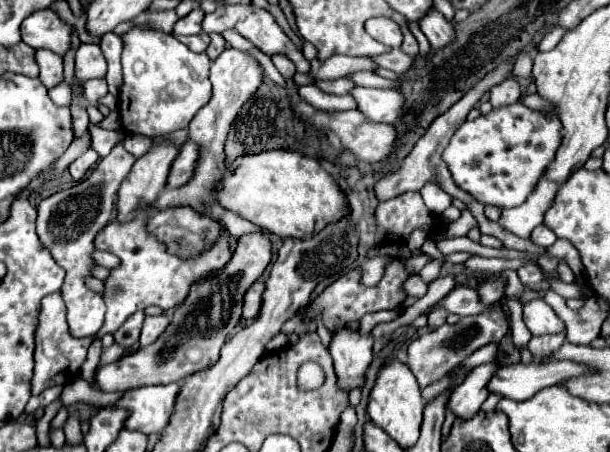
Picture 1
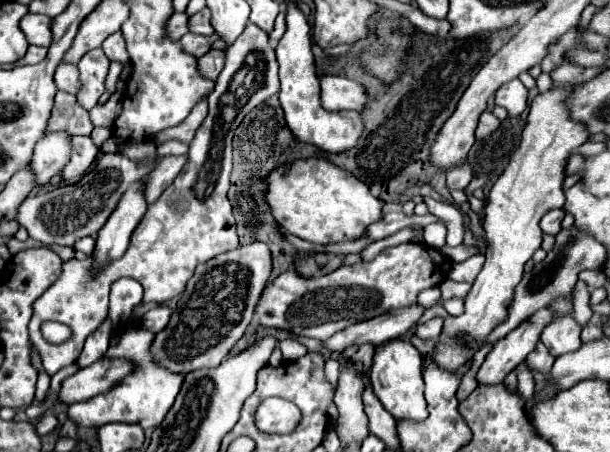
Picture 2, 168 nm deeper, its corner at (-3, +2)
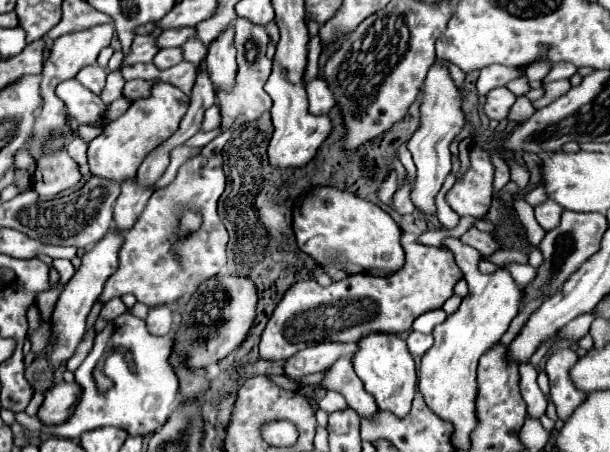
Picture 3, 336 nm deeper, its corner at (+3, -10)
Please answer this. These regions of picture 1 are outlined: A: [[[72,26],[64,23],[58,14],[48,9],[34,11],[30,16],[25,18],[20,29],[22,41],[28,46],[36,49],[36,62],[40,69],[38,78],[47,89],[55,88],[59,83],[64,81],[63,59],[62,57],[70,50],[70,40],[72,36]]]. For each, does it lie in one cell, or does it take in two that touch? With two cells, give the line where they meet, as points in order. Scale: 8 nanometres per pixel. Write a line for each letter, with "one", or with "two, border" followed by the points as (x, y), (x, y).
A: two, border (36, 50), (39, 48), (50, 49), (61, 57)

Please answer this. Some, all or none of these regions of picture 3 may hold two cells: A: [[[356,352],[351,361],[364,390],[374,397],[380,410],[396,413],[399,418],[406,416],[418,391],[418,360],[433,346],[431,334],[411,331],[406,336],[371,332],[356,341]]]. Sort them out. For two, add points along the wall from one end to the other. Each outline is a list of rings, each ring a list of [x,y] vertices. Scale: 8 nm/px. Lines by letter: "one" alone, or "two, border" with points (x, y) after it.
A: two, border (405, 336), (406, 347), (409, 353), (417, 360)

